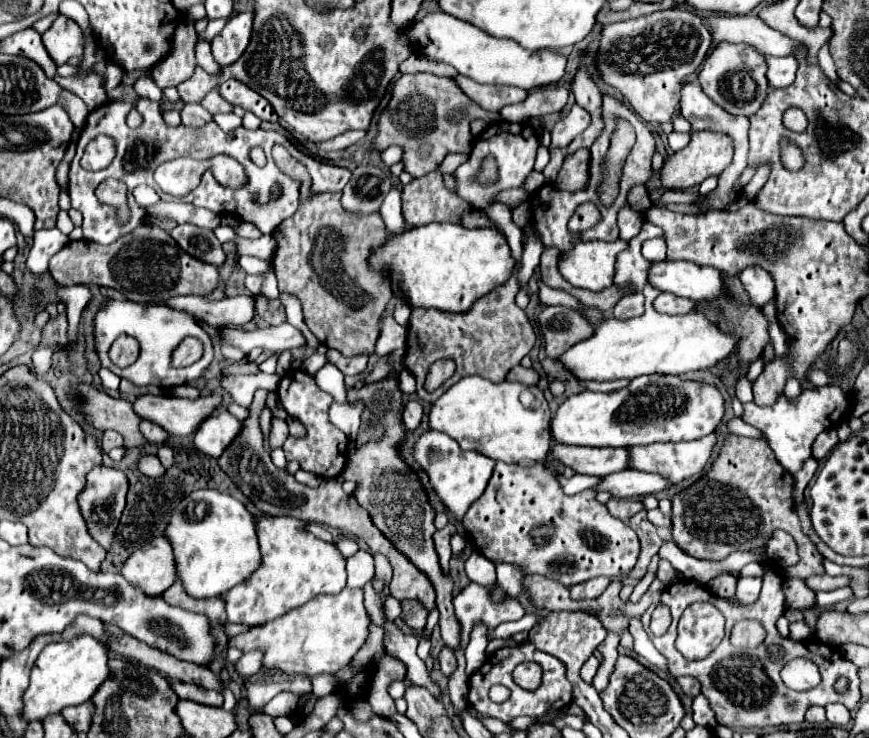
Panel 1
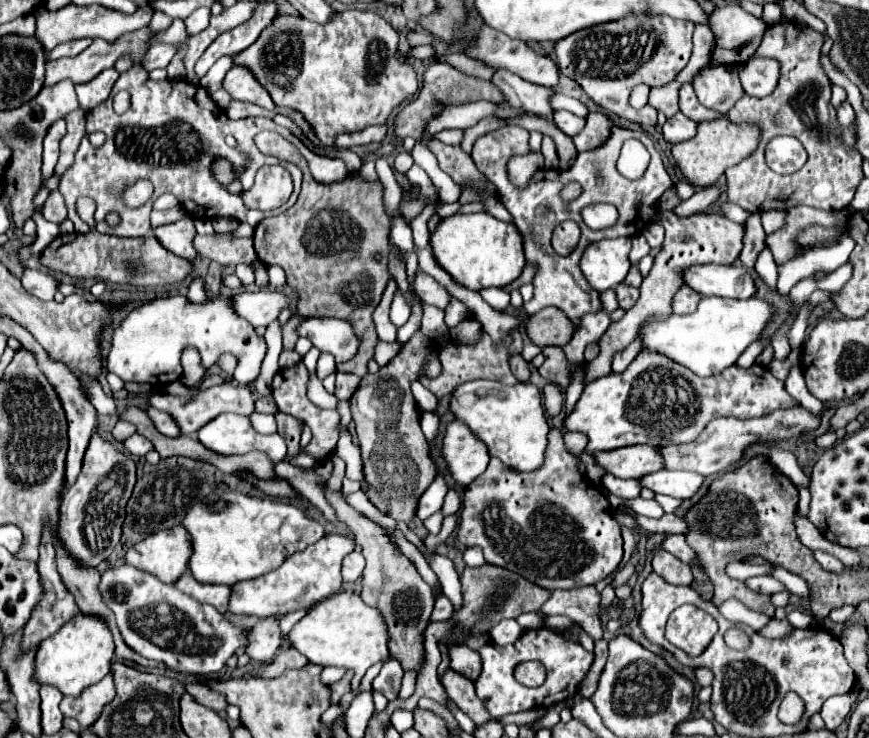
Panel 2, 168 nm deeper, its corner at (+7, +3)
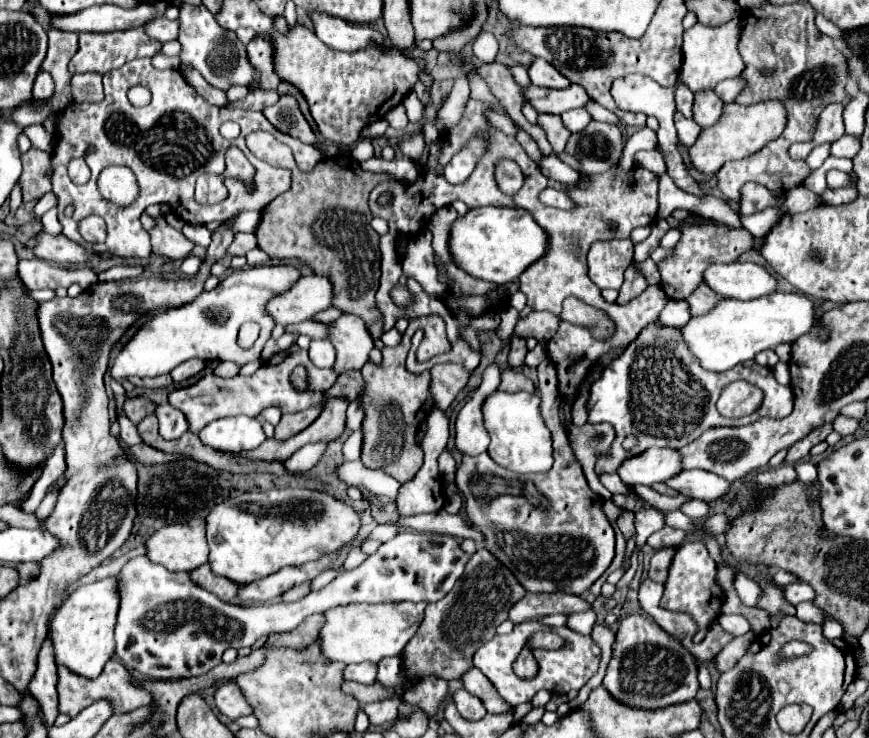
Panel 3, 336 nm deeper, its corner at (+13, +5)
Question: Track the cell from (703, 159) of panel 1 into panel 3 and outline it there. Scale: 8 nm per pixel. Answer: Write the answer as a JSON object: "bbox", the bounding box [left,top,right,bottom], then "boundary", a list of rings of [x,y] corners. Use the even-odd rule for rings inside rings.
{"bbox":[690,101,786,175],"boundary":[[[762,101],[754,105],[738,105],[728,103],[722,109],[722,117],[716,125],[704,129],[698,141],[690,147],[690,159],[694,167],[706,175],[716,175],[718,169],[732,159],[744,159],[756,151],[760,151],[766,143],[780,137],[786,125],[786,109],[782,101]]]}

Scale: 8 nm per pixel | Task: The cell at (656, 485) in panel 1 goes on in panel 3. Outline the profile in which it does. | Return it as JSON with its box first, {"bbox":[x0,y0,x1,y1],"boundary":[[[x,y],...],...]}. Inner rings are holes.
{"bbox":[666,469,732,501],"boundary":[[[700,469],[682,471],[676,477],[672,477],[666,485],[676,489],[682,495],[688,495],[700,501],[716,501],[728,495],[732,489],[732,483],[726,481],[724,477],[716,477],[714,473],[700,471]]]}

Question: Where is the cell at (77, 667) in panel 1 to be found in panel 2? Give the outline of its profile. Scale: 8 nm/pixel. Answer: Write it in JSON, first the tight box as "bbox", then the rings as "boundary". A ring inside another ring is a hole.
{"bbox":[34,615,114,697],"boundary":[[[78,615],[70,619],[56,635],[44,639],[36,653],[34,679],[40,685],[50,683],[58,687],[66,697],[78,697],[86,687],[102,681],[110,673],[110,661],[114,657],[114,641],[106,623],[94,615]]]}

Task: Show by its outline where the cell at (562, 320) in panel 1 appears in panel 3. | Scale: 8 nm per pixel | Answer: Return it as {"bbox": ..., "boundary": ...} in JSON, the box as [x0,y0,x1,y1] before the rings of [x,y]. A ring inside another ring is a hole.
{"bbox":[514,311,560,345],"boundary":[[[532,311],[530,315],[518,319],[514,335],[518,335],[518,337],[534,337],[538,343],[544,345],[558,331],[558,323],[560,323],[560,319],[554,313]]]}

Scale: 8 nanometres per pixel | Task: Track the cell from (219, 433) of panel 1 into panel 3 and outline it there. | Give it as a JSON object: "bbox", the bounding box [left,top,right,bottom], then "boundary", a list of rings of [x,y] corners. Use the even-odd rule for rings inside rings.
{"bbox":[200,415,266,451],"boundary":[[[238,415],[212,421],[200,431],[200,439],[216,451],[244,451],[256,449],[266,435],[258,419]]]}

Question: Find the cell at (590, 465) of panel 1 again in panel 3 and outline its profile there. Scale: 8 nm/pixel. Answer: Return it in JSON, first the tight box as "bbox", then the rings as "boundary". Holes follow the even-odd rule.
{"bbox":[618,449,682,485],"boundary":[[[648,449],[638,457],[624,461],[618,469],[620,479],[626,485],[654,485],[666,483],[670,477],[682,471],[682,457],[674,449]]]}

